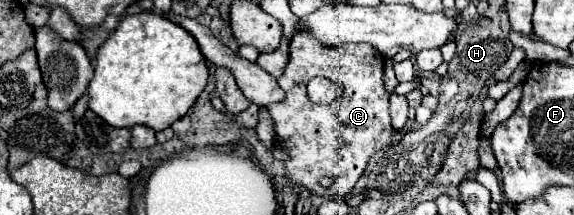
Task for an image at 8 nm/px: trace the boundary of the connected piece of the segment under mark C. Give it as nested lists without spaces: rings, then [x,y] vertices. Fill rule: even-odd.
[[[298,31],[290,41],[290,59],[284,69],[284,75],[278,79],[280,87],[286,91],[284,103],[268,105],[270,117],[274,121],[276,131],[276,145],[288,153],[288,159],[284,161],[284,177],[296,185],[306,187],[310,193],[320,197],[348,197],[356,185],[356,181],[362,177],[368,159],[378,151],[390,145],[392,141],[392,123],[388,115],[388,99],[390,93],[382,81],[384,73],[384,57],[378,51],[372,51],[366,43],[354,43],[348,47],[320,47],[312,35],[304,35]],[[312,77],[326,77],[334,81],[342,93],[328,105],[316,105],[306,95],[306,83]],[[320,177],[330,177],[334,185],[330,189],[322,189],[318,185]]]

